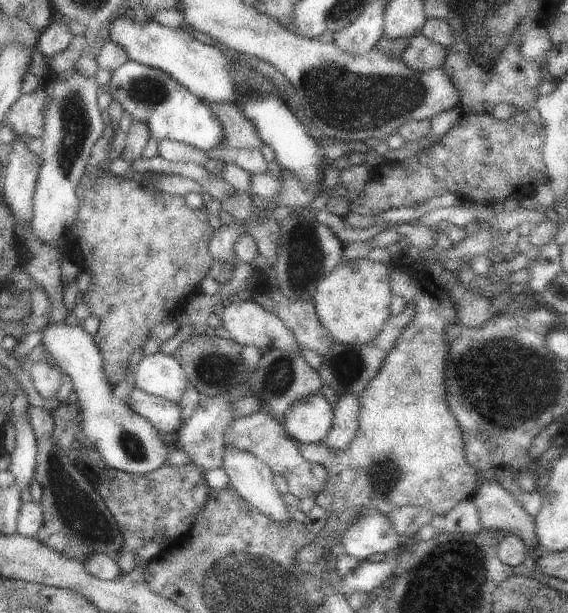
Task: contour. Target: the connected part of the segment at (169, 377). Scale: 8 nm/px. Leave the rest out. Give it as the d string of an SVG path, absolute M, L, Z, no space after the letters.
M160 352L139 359L130 380L138 389L177 404L190 385L182 363L174 355Z

